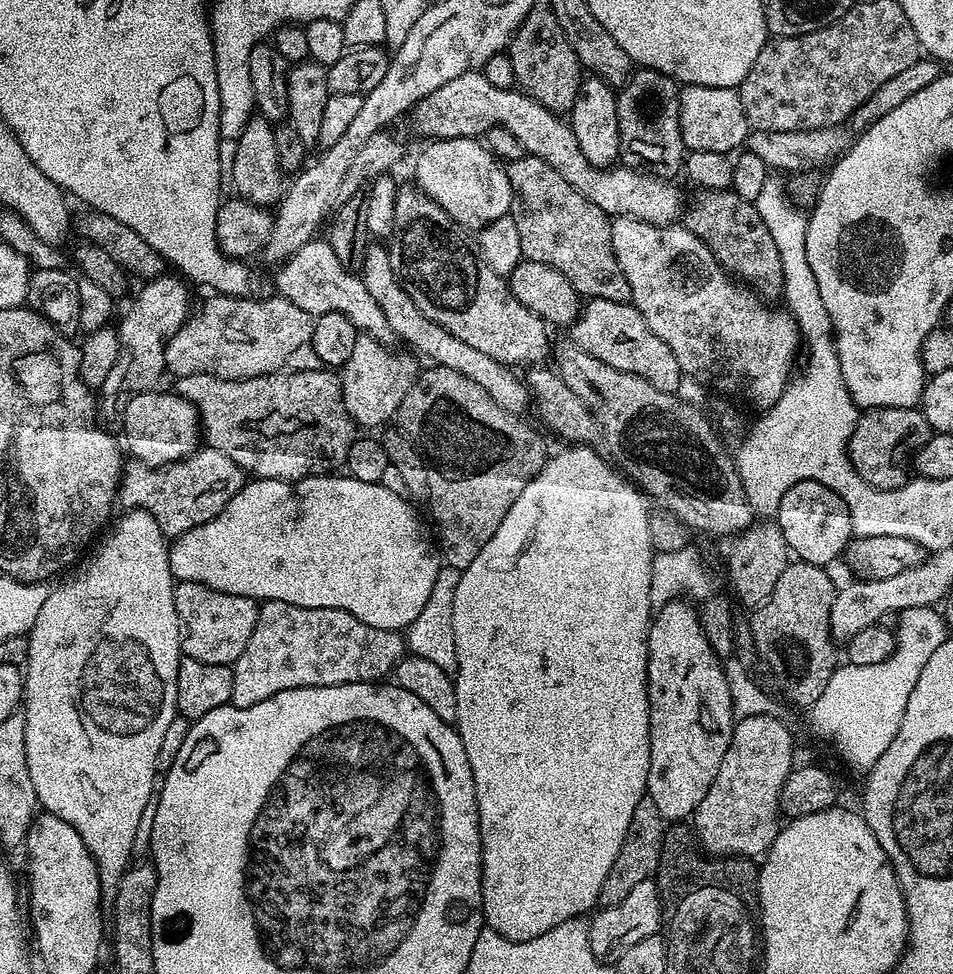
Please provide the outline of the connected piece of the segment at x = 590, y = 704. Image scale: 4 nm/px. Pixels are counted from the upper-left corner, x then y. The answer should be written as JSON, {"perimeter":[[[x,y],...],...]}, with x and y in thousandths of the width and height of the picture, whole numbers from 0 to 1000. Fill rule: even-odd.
{"perimeter":[[[596,458],[593,464],[580,467],[571,476],[571,480],[544,507],[544,515],[535,520],[535,528],[527,532],[527,540],[510,561],[483,588],[481,604],[476,609],[475,645],[477,666],[480,668],[480,686],[476,691],[478,700],[478,716],[481,717],[481,733],[476,744],[478,752],[485,758],[485,766],[489,770],[489,778],[493,782],[493,791],[497,795],[497,811],[499,812],[499,826],[504,833],[504,909],[508,923],[508,947],[517,953],[527,963],[539,967],[552,967],[556,963],[565,963],[565,959],[573,959],[581,951],[595,945],[612,941],[612,936],[620,937],[626,931],[632,906],[636,906],[636,897],[640,897],[640,889],[644,889],[644,881],[648,881],[648,873],[653,873],[653,864],[661,852],[661,840],[665,840],[665,828],[677,820],[680,811],[680,792],[682,791],[682,725],[680,724],[680,643],[686,631],[682,614],[683,577],[686,570],[684,553],[682,552],[681,514],[662,492],[656,491],[641,475],[634,473],[621,460]]]}

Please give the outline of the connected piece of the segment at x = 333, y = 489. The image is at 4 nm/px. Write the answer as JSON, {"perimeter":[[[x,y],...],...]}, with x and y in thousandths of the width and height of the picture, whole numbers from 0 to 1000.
{"perimeter":[[[364,487],[322,489],[320,493],[313,493],[310,496],[300,493],[264,491],[257,496],[253,505],[246,507],[246,511],[241,511],[239,521],[234,522],[230,530],[212,540],[204,540],[198,546],[193,546],[179,555],[176,564],[176,583],[186,597],[204,598],[222,604],[227,608],[257,612],[270,618],[295,616],[304,618],[308,622],[321,622],[322,624],[354,624],[371,630],[371,634],[384,639],[384,643],[392,643],[397,647],[420,649],[431,643],[447,618],[450,617],[451,606],[455,603],[455,595],[460,592],[464,580],[463,572],[454,555],[452,559],[451,555],[445,554],[445,542],[441,539],[441,534],[431,520],[433,521],[424,509],[413,507],[413,503],[405,503],[403,497],[376,495]]]}

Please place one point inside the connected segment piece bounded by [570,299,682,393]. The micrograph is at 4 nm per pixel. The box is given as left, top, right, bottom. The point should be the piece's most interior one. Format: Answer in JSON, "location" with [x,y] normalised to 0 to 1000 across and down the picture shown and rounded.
{"location":[645,342]}

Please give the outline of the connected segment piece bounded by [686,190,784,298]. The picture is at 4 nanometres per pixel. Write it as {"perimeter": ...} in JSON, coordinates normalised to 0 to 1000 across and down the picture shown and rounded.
{"perimeter":[[[735,195],[730,199],[730,206],[727,209],[725,206],[720,218],[721,234],[746,253],[747,260],[769,284],[788,294],[799,305],[817,305],[823,294],[821,264],[816,261],[816,253],[812,253],[812,244],[808,241],[808,236],[804,236],[804,228],[800,228],[800,220],[795,220],[792,208],[774,203],[774,199],[767,195]]]}

